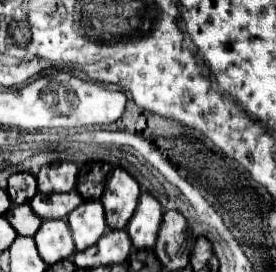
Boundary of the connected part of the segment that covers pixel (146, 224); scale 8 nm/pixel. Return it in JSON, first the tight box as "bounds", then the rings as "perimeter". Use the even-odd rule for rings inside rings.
{"bounds":[126,193,162,249],"perimeter":[[[142,193],[138,207],[126,225],[126,231],[136,249],[152,249],[158,237],[158,229],[162,223],[162,207],[156,197],[150,193]]]}

